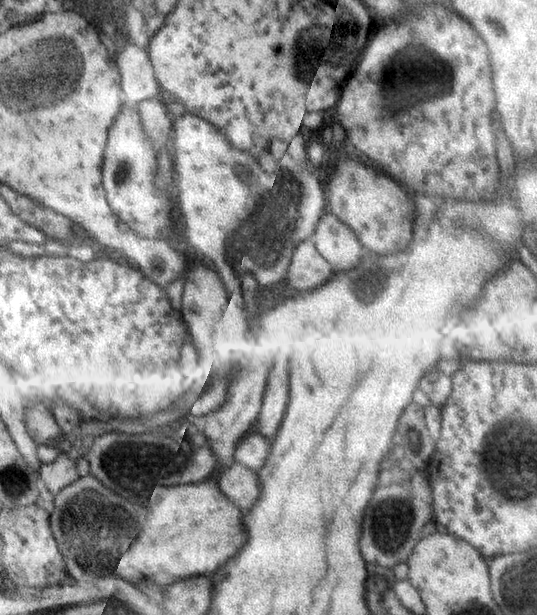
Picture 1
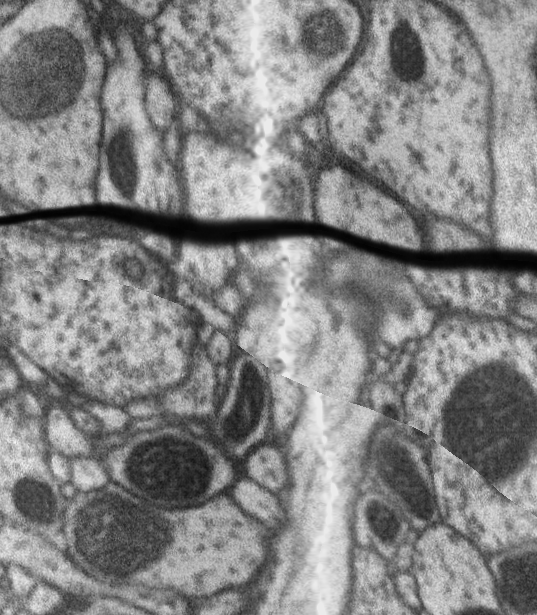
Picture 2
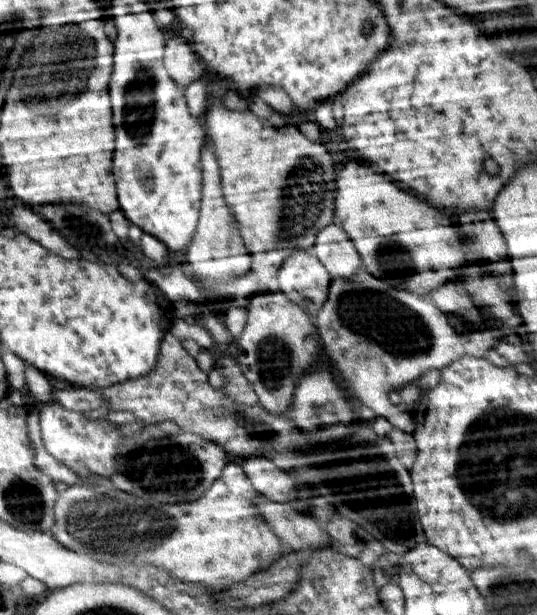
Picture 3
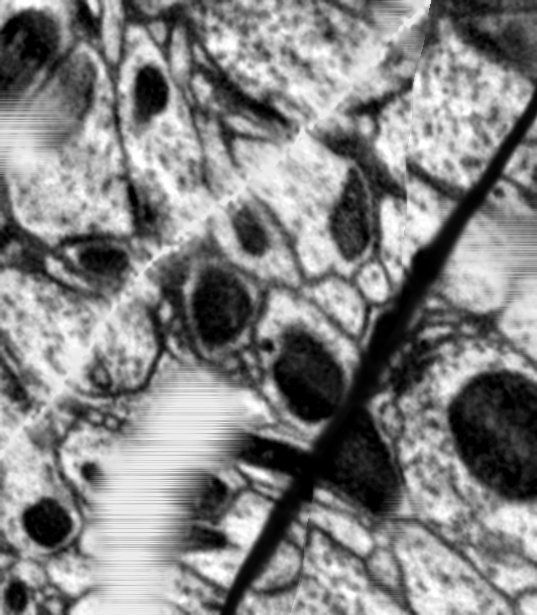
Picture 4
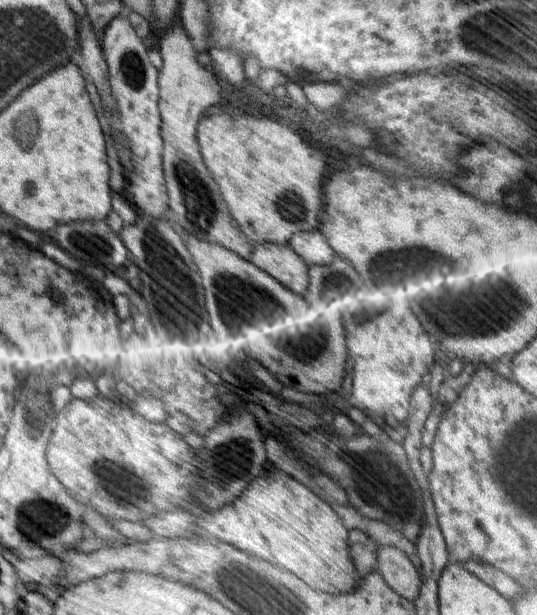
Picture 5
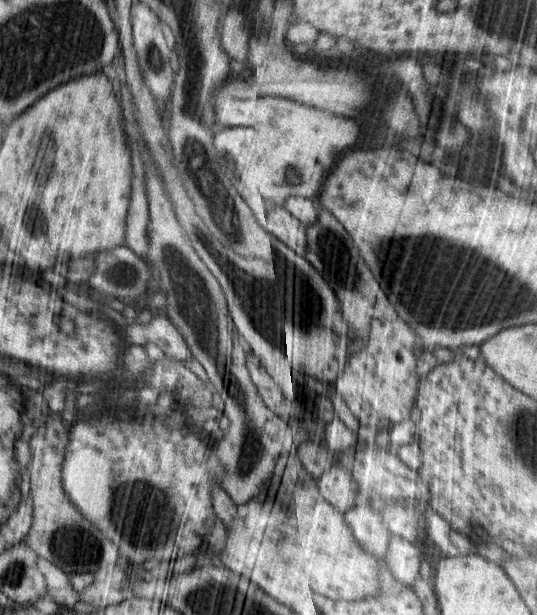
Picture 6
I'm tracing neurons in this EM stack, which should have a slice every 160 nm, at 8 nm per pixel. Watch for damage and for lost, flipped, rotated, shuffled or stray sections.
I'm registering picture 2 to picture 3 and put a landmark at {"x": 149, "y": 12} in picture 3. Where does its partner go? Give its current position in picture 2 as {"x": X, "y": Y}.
{"x": 134, "y": 27}

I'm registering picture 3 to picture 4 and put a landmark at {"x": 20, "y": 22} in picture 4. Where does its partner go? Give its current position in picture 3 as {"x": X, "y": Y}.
{"x": 12, "y": 5}

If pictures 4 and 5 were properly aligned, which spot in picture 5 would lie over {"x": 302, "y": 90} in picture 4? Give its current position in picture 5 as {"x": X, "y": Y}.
{"x": 267, "y": 64}

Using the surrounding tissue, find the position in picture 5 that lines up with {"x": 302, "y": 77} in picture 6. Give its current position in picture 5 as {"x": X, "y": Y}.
{"x": 289, "y": 100}

